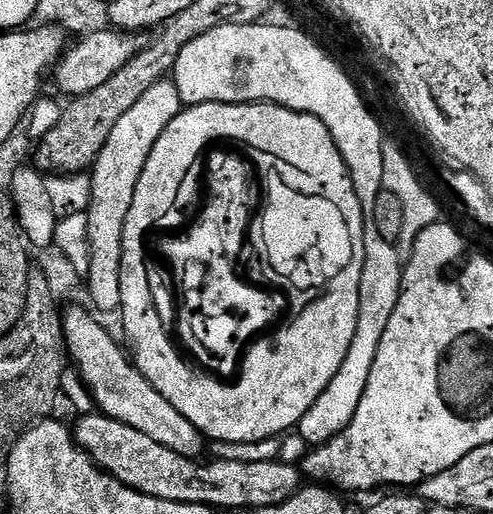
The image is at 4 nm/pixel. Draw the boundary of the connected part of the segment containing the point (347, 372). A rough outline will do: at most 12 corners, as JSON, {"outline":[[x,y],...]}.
{"outline":[[366,217],[347,360],[295,427],[310,447],[351,424],[399,304],[402,251]]}

